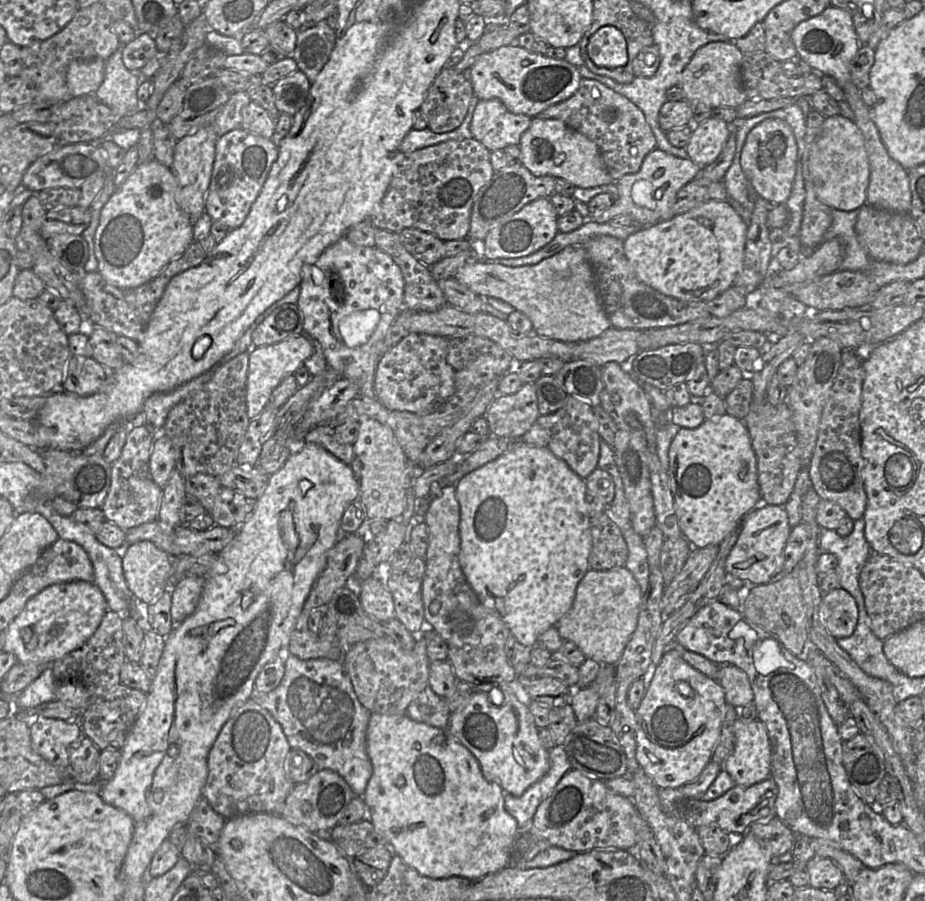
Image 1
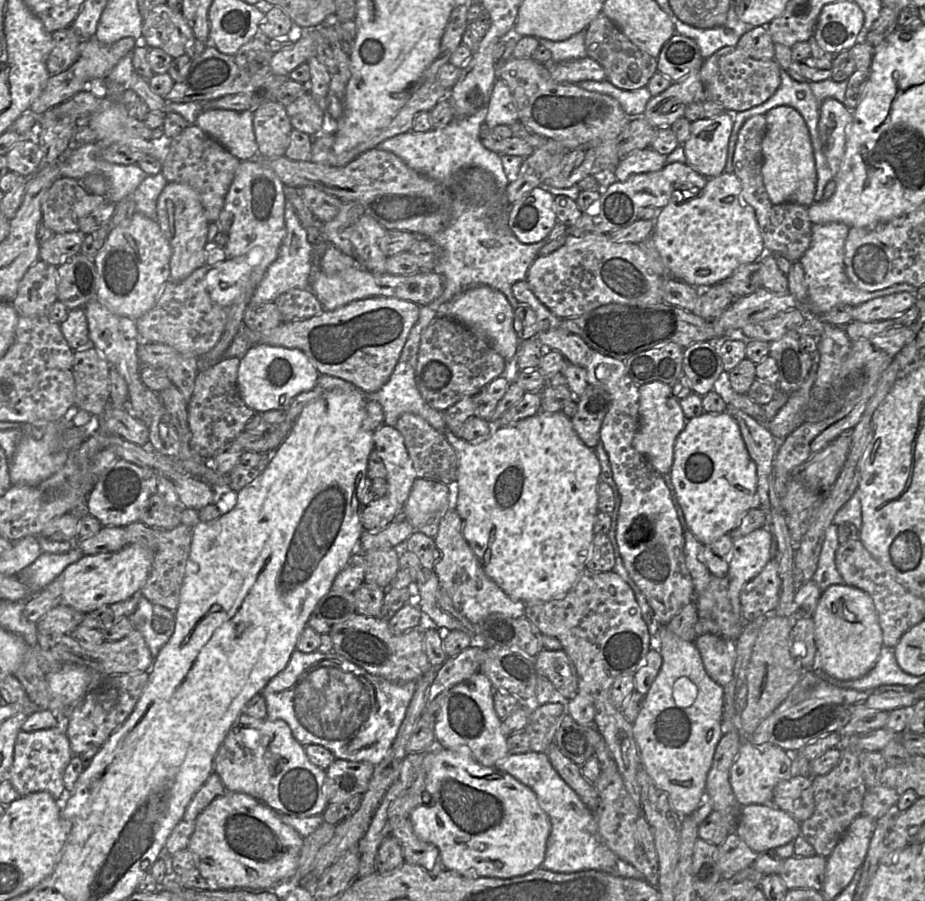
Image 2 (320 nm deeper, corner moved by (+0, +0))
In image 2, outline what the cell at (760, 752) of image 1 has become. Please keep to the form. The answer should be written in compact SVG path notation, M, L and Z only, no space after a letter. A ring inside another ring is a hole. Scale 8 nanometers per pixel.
M743 735L729 774L729 782L736 800L741 806L771 804L774 787L793 776L791 753L773 744L753 744Z

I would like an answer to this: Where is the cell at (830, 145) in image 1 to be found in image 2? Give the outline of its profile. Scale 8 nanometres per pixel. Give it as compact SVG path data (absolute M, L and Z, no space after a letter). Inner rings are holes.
M827 98L820 104L818 132L822 152L833 179L844 156L846 127L851 123L852 118L852 111L836 99Z

